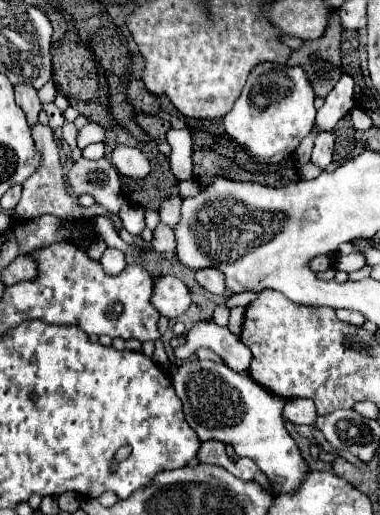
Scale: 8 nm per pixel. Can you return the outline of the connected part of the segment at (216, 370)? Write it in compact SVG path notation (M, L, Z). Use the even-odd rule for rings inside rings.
M190 359L180 365L178 373L172 377L172 385L184 403L186 421L198 433L200 441L214 439L230 443L238 455L252 459L258 469L266 473L272 495L294 495L294 491L300 489L300 483L308 477L310 467L284 427L284 399L272 395L254 379L242 377L226 365L198 359Z

